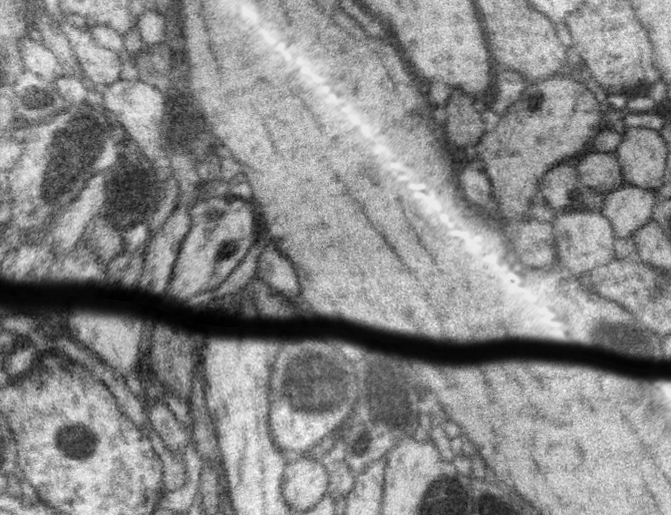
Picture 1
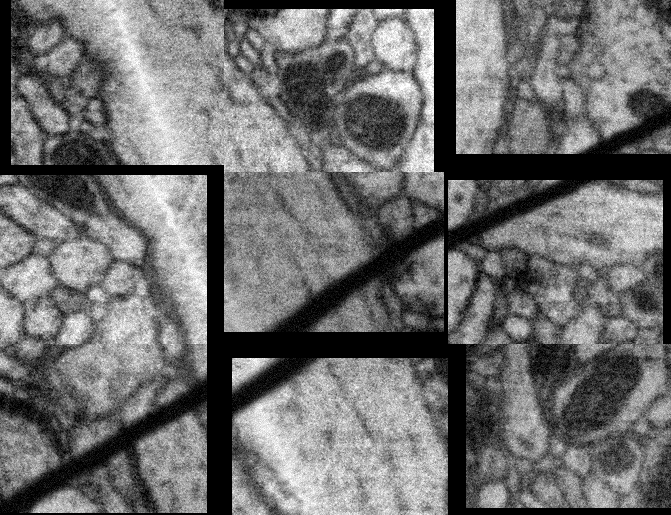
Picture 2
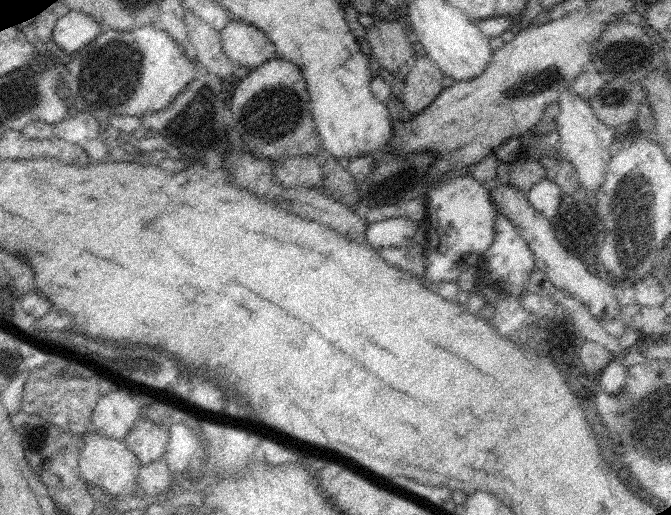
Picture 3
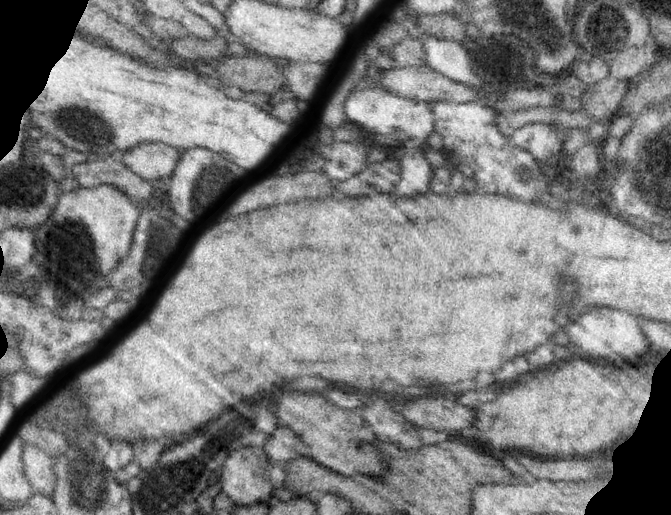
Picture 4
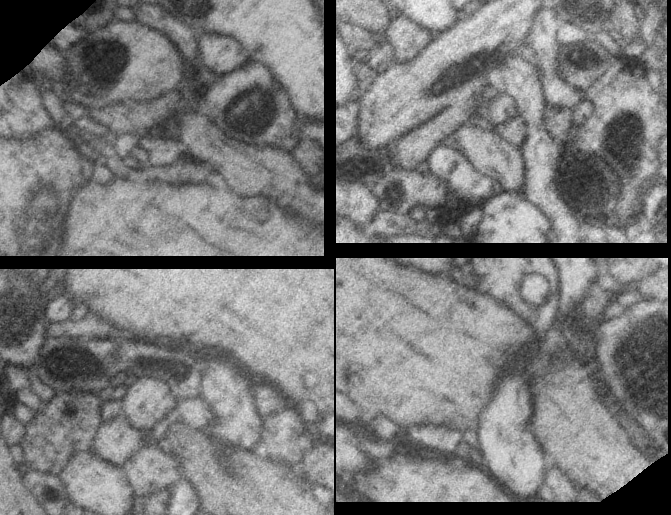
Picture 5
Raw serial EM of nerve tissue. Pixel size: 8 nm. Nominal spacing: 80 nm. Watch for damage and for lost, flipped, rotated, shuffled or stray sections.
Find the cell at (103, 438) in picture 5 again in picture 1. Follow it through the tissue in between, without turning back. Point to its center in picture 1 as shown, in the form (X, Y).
(630, 205)

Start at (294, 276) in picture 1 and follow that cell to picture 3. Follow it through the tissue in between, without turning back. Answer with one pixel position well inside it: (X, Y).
(397, 231)

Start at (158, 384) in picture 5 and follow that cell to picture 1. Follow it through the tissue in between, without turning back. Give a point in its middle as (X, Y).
(583, 237)

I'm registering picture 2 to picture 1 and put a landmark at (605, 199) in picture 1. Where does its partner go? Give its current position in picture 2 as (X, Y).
(40, 296)

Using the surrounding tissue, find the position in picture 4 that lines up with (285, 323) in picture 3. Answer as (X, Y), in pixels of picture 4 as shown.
(320, 316)

